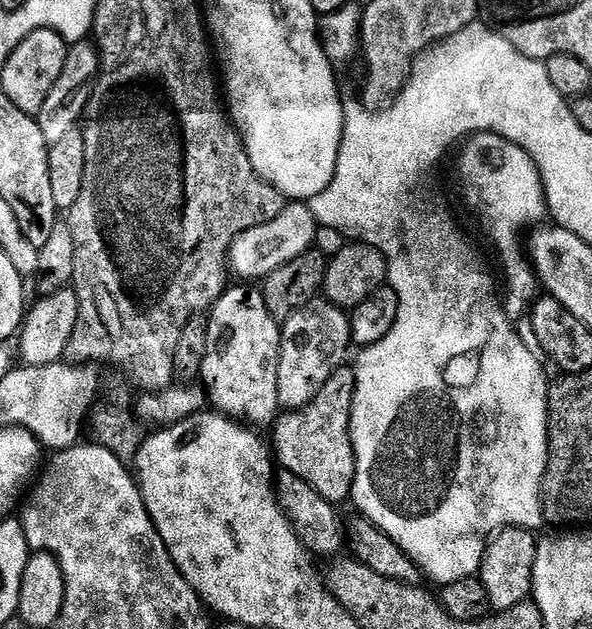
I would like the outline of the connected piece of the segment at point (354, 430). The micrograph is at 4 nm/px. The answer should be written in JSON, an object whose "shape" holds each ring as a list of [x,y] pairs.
{"shape":[[[498,326],[498,330],[392,330],[384,340],[365,347],[356,361],[356,392],[354,393],[354,407],[350,417],[350,435],[354,441],[354,455],[356,456],[356,476],[354,477],[354,493],[352,502],[359,506],[361,517],[370,521],[374,526],[379,526],[394,543],[401,548],[415,564],[420,567],[427,579],[435,578],[438,584],[464,580],[477,575],[482,565],[482,555],[486,553],[486,543],[492,535],[508,526],[524,526],[527,530],[537,531],[538,525],[543,525],[542,516],[542,481],[546,475],[546,457],[548,456],[548,436],[546,435],[546,396],[548,393],[548,377],[538,363],[539,355],[529,350],[522,343],[521,333],[517,329],[506,330],[506,326]]]}

